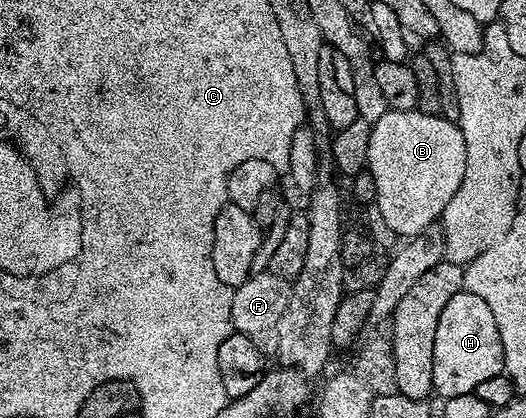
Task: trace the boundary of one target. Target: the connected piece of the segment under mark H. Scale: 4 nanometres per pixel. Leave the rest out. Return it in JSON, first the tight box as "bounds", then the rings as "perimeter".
{"bounds":[433,290,504,400],"perimeter":[[[460,290],[446,301],[442,317],[438,317],[438,333],[434,333],[434,385],[433,392],[441,400],[462,397],[476,392],[482,381],[504,371],[504,350],[498,337],[498,325],[494,325],[494,313],[490,313],[482,297]]]}

